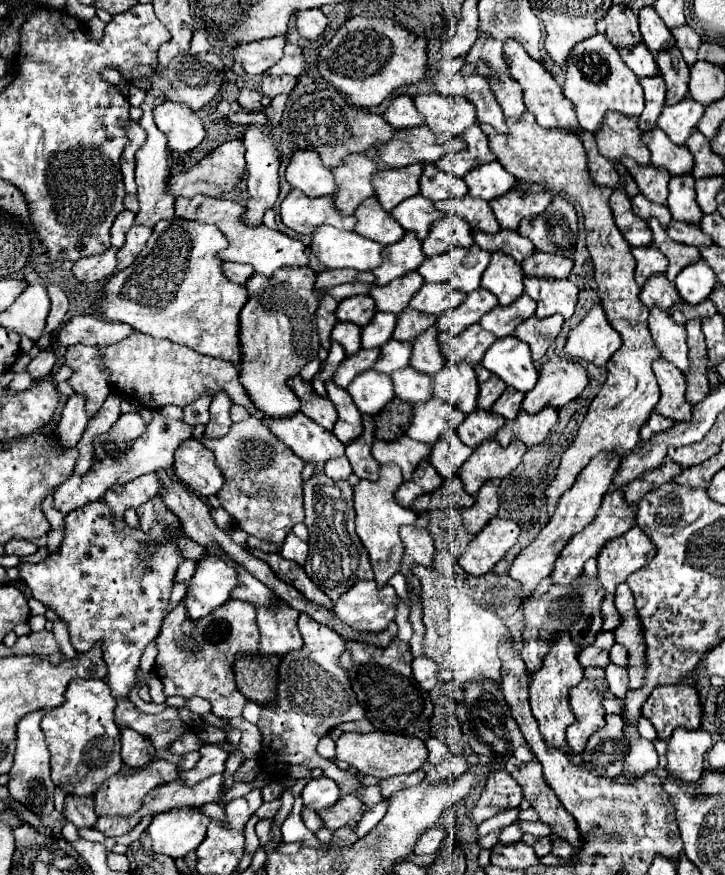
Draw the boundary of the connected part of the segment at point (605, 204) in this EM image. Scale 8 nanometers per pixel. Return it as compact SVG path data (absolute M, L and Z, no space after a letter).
M526 112L522 120L506 120L510 134L498 134L492 126L480 124L484 134L490 140L490 148L494 150L500 164L514 174L522 182L542 184L546 192L560 194L572 202L578 202L584 214L584 228L586 228L586 248L594 262L594 278L598 284L598 296L602 300L602 308L612 328L618 330L622 336L622 346L606 364L608 380L592 400L584 422L580 424L578 436L564 452L556 478L546 490L548 498L548 514L554 514L554 506L558 498L572 488L578 472L600 452L616 452L626 454L640 442L640 428L648 422L648 416L654 412L654 406L660 398L660 386L652 372L652 362L660 358L656 346L652 344L650 328L648 328L648 314L650 310L640 304L638 294L640 288L634 280L634 256L630 244L624 240L620 230L614 224L614 216L610 210L610 188L596 188L588 176L588 156L578 136L572 132L560 132L560 128L546 130L542 128L536 118Z

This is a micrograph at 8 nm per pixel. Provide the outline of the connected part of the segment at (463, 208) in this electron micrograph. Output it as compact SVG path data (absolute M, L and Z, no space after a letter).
M464 196L464 198L454 198L454 200L440 200L434 202L434 206L444 212L444 214L458 214L462 216L472 230L480 230L486 234L498 234L500 232L500 224L494 218L494 212L490 208L488 202L480 200L480 198L472 198L472 196Z

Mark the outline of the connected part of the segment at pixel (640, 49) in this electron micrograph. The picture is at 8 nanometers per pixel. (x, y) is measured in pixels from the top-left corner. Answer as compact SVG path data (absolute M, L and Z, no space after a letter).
M638 44L636 48L620 48L620 58L624 60L624 64L642 80L642 78L654 78L660 76L658 68L656 68L656 58L652 56L652 52L648 52L648 48L644 48L644 44Z

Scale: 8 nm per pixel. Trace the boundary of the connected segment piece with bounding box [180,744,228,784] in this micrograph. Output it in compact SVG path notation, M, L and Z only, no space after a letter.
M206 744L198 752L200 752L198 764L192 770L180 774L180 778L186 784L196 784L200 780L206 780L212 774L222 774L224 772L224 762L226 762L228 752L220 744Z

